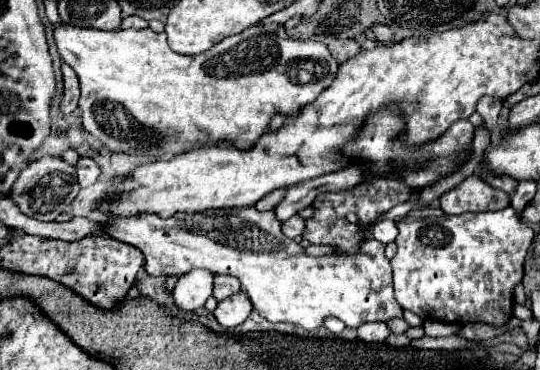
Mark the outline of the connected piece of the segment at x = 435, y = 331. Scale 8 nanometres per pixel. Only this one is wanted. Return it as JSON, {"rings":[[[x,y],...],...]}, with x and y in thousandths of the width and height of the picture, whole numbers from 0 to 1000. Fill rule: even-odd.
{"rings":[[[787,865],[783,876],[791,908],[839,908],[854,892],[850,876],[831,876],[831,870],[809,870],[809,865]]]}

